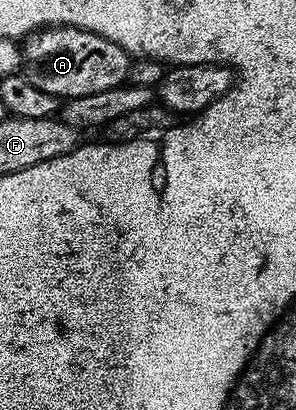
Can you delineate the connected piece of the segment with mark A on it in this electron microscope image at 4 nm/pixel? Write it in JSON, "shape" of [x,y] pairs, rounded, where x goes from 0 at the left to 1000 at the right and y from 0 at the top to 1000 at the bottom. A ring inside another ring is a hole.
{"shape":[[[162,61],[88,95],[91,193],[128,207],[128,217],[216,246],[402,212],[429,195],[436,171],[432,127],[385,100],[314,76],[291,76],[280,66]]]}

